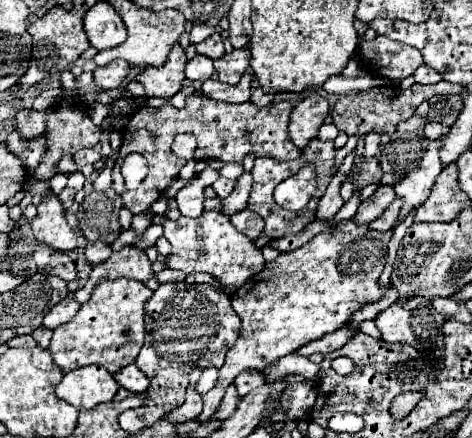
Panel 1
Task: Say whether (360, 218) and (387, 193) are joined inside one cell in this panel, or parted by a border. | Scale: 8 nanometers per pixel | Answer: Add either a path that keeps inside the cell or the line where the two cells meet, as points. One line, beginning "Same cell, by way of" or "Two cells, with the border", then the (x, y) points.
Same cell, by way of (375, 208)

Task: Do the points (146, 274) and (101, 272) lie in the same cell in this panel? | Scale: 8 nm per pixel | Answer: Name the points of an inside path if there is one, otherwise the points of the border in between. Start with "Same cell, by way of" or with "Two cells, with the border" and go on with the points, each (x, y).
Same cell, by way of (128, 264)

